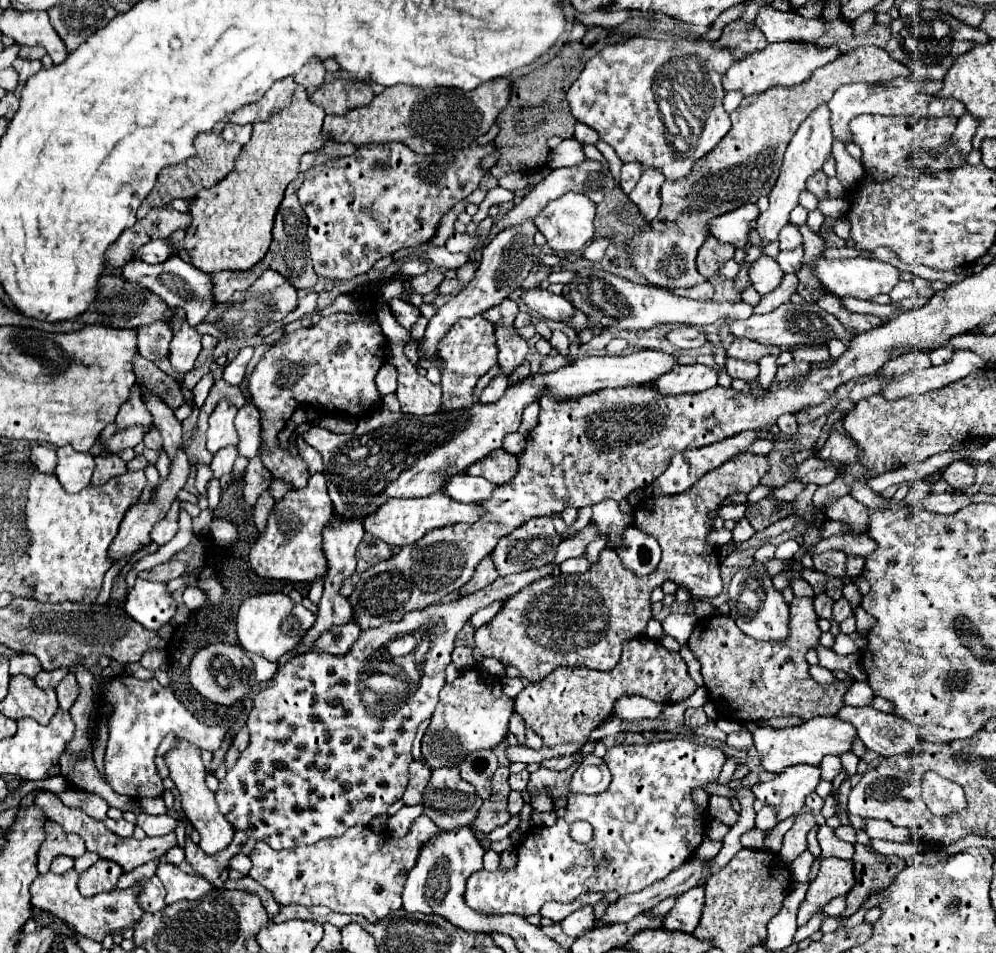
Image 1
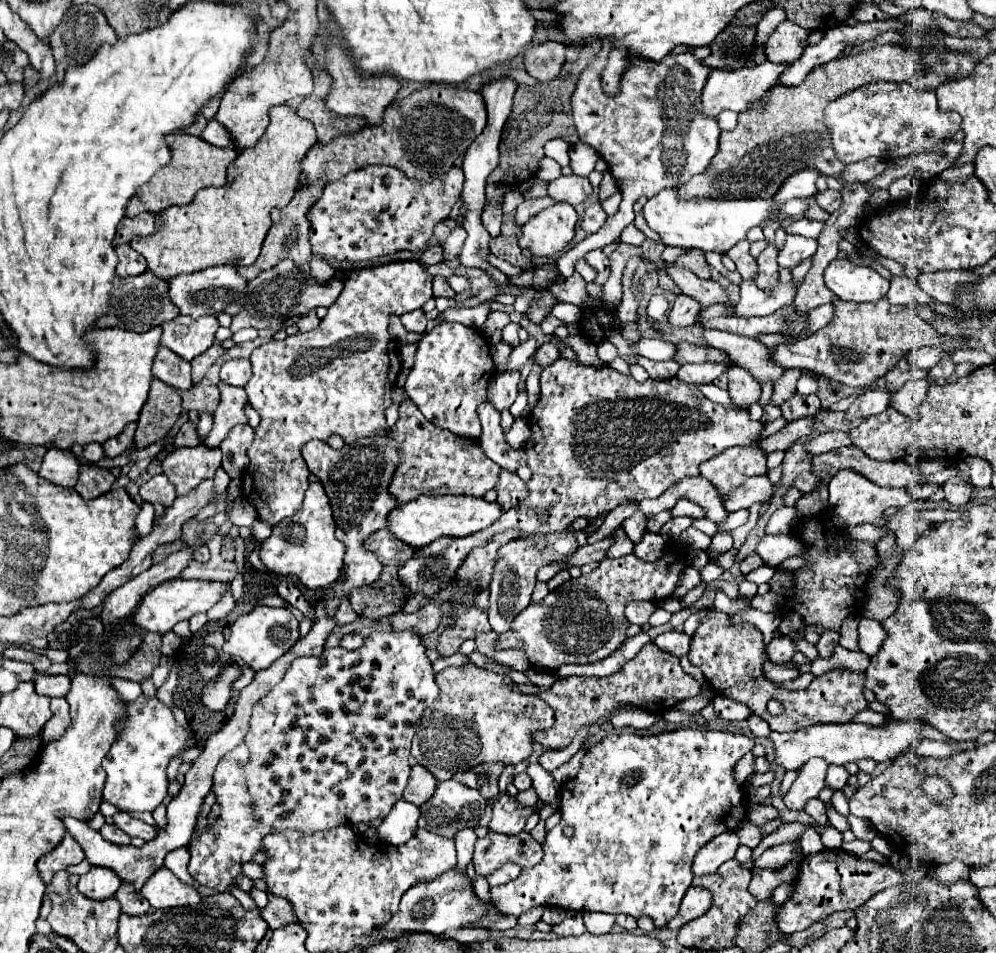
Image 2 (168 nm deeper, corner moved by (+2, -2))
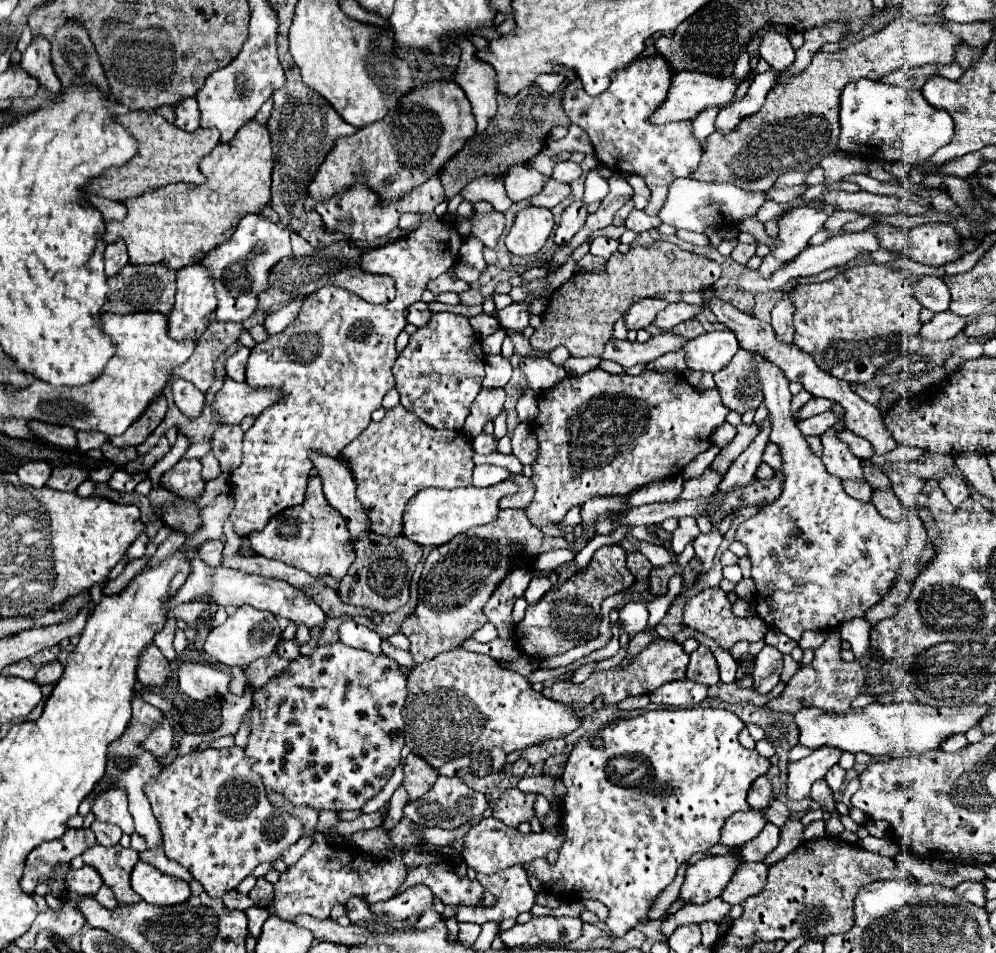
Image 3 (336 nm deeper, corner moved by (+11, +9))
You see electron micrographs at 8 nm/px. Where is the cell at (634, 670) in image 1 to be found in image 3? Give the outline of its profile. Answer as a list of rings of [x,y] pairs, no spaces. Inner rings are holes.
[[[657,640],[647,644],[625,668],[623,666],[615,666],[611,670],[599,670],[593,672],[585,682],[575,684],[573,680],[559,680],[553,686],[553,696],[557,702],[561,704],[569,704],[569,706],[577,706],[579,710],[587,708],[593,704],[593,700],[597,696],[603,698],[605,704],[617,704],[627,696],[643,696],[643,694],[651,694],[655,692],[659,686],[667,684],[667,682],[675,682],[675,680],[683,680],[685,678],[685,668],[687,668],[689,656],[683,652],[681,644],[671,642],[671,640]]]

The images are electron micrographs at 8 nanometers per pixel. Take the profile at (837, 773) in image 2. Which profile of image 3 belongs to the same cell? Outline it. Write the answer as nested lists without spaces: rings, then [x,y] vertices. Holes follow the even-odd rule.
[[[835,764],[833,768],[829,768],[829,772],[825,774],[825,780],[827,780],[831,792],[837,792],[837,790],[843,788],[843,778],[845,778],[845,770],[839,764]]]

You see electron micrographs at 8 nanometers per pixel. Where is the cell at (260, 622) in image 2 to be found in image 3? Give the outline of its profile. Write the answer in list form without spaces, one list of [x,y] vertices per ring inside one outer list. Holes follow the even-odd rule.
[[[239,606],[237,612],[233,616],[229,616],[221,626],[213,628],[211,634],[205,640],[205,652],[215,656],[221,664],[225,666],[239,666],[239,668],[247,668],[253,660],[269,656],[275,646],[281,640],[281,630],[279,624],[275,620],[275,616],[271,612],[265,610],[257,610],[253,606]]]

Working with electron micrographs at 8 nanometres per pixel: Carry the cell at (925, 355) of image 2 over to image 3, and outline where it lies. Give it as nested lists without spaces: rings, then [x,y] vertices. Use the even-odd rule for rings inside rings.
[[[947,310],[947,312],[935,314],[931,322],[923,324],[919,336],[923,342],[945,342],[957,336],[965,328],[965,324],[967,324],[967,318],[961,318]]]

